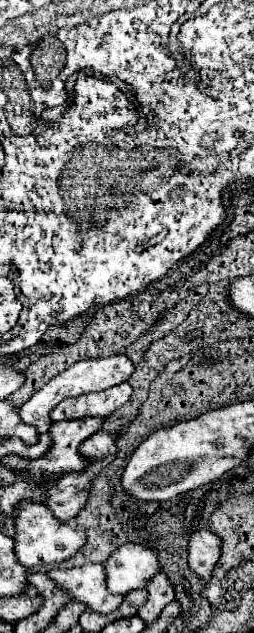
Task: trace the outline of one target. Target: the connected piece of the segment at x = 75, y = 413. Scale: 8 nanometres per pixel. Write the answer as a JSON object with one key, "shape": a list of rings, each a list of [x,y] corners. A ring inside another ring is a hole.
{"shape":[[[128,383],[114,385],[112,389],[86,393],[80,397],[72,397],[62,401],[52,413],[52,421],[62,419],[84,419],[84,417],[108,417],[112,411],[116,411],[120,405],[124,405],[132,395],[132,387]]]}

